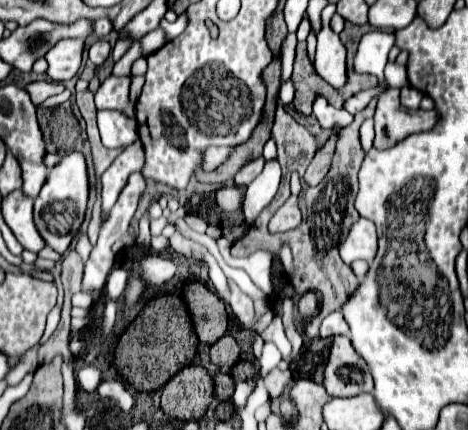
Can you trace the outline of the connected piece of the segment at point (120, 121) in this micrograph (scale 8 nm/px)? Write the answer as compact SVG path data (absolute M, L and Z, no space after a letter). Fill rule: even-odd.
M101 110L97 114L101 142L105 148L127 148L139 140L137 121L116 110Z

